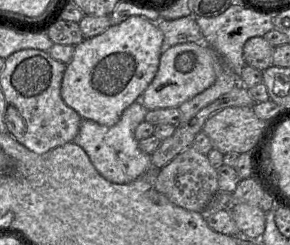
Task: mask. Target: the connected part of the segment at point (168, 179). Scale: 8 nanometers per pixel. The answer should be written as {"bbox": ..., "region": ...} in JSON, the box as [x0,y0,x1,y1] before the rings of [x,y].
{"bbox":[155,146,219,213],"region":[[[190,146],[157,171],[155,189],[173,204],[201,213],[219,191],[217,169],[210,164],[207,155]]]}

